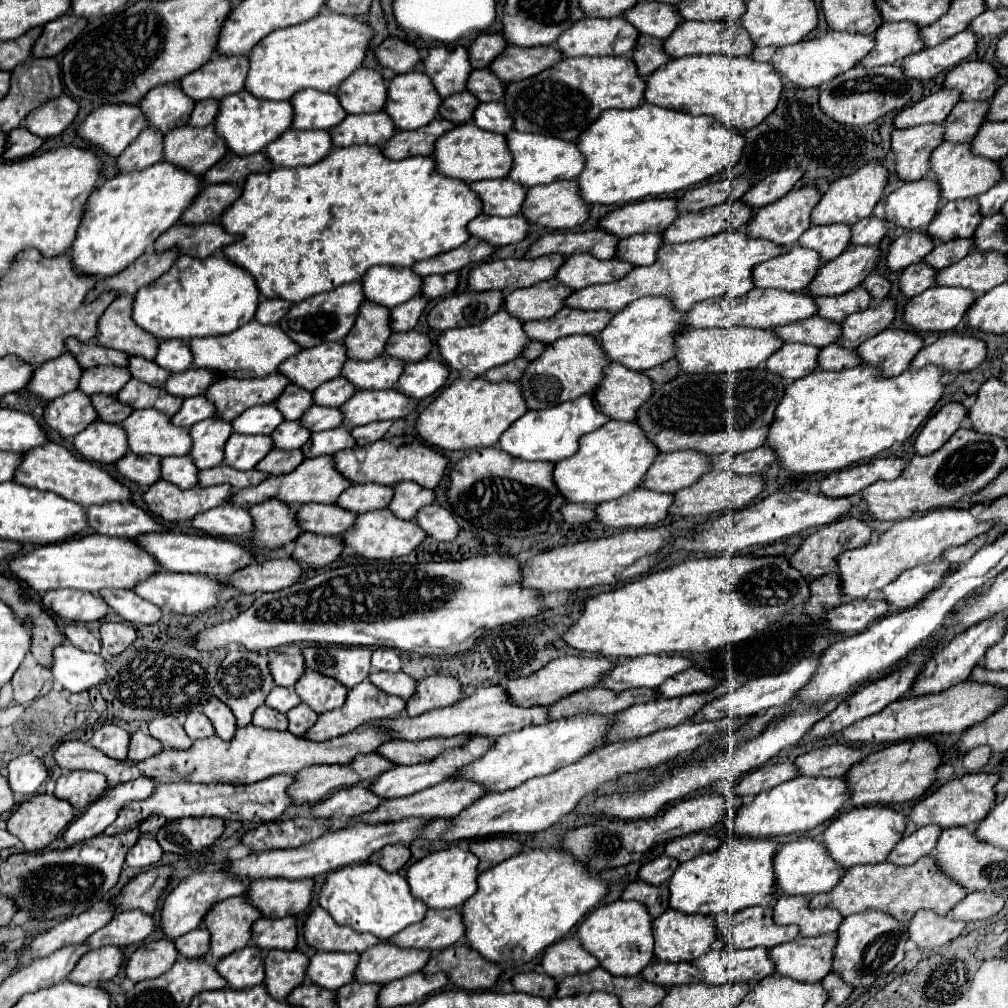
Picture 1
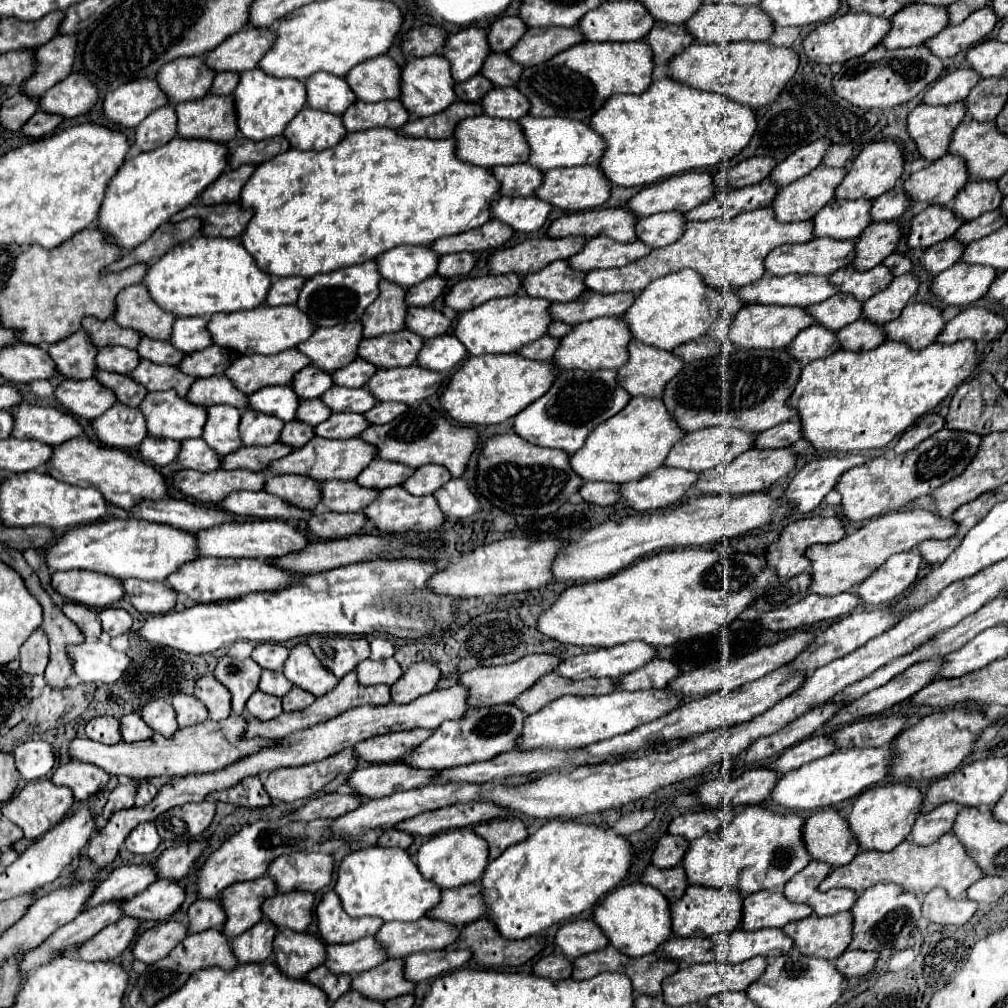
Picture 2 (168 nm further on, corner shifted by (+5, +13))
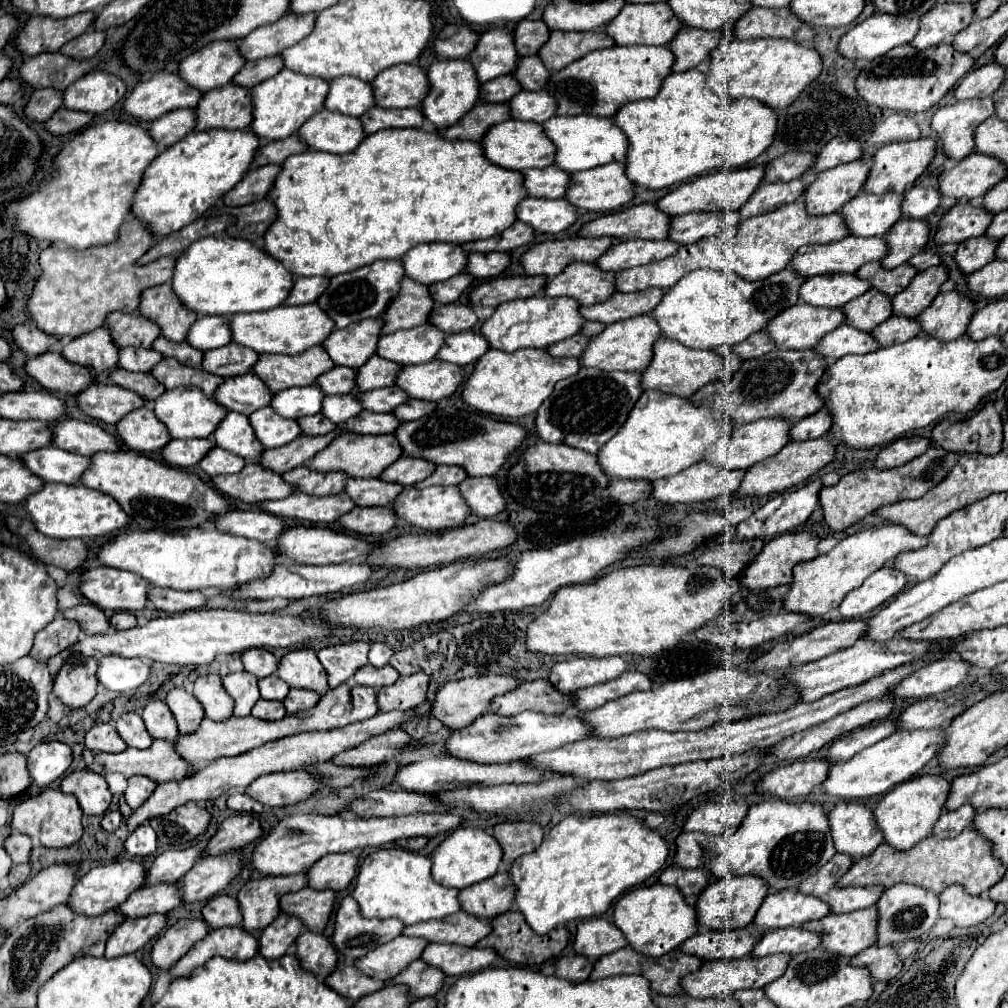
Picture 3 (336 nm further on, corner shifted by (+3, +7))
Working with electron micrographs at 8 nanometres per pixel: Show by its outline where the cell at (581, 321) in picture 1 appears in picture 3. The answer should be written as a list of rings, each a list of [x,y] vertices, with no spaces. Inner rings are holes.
[[[646,289],[646,291],[638,291],[638,293],[612,293],[602,303],[596,303],[590,307],[580,307],[580,315],[586,321],[598,321],[604,325],[616,323],[616,321],[652,311],[660,301],[660,293],[664,293],[664,289],[662,291]]]

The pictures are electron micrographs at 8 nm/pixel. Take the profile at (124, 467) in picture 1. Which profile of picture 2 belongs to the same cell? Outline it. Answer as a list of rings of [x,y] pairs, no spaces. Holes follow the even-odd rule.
[[[146,437],[140,443],[142,459],[156,467],[164,467],[164,465],[172,463],[178,457],[178,451],[180,451],[180,441],[174,441],[174,439]]]

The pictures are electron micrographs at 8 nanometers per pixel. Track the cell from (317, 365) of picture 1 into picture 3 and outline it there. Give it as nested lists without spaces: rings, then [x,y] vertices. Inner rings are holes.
[[[380,319],[358,321],[356,325],[348,325],[346,329],[334,329],[330,337],[322,343],[334,365],[358,369],[364,365],[374,353],[380,337]]]

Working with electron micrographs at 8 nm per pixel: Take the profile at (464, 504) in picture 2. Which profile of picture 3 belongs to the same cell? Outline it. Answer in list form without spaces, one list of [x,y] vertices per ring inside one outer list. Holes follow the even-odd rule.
[[[468,477],[458,485],[458,489],[470,513],[480,519],[494,517],[506,507],[506,499],[494,477]]]

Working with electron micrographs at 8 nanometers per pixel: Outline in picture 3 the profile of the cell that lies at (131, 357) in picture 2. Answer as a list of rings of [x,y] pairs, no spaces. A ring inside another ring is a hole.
[[[124,347],[124,349],[120,349],[118,367],[126,369],[126,371],[136,371],[136,373],[148,373],[160,359],[162,359],[160,353],[156,353],[154,349]]]

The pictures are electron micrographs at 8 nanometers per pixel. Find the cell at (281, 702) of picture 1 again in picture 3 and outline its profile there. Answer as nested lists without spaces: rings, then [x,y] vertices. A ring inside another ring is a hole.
[[[276,675],[260,679],[258,685],[260,685],[260,695],[264,699],[272,699],[272,701],[284,701],[284,697],[290,691],[290,687],[280,677],[276,677]]]

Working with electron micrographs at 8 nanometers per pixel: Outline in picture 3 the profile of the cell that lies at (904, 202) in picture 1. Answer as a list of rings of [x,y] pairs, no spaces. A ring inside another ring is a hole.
[[[970,153],[962,161],[958,161],[952,169],[942,171],[938,177],[938,191],[940,195],[954,197],[954,199],[978,199],[984,197],[984,193],[990,189],[990,185],[996,185],[1004,179],[1004,169],[1000,169],[998,161],[992,161],[992,157],[984,157],[982,153]]]

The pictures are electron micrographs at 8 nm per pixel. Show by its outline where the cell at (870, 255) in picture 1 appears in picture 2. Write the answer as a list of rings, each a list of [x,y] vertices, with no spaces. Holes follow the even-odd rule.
[[[880,221],[868,225],[856,241],[858,255],[852,267],[858,271],[868,271],[880,265],[888,255],[894,253],[900,237],[902,237],[902,227],[894,221]]]

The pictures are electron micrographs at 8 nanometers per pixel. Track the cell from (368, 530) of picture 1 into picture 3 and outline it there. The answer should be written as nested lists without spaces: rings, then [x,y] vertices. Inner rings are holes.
[[[404,487],[404,491],[392,503],[392,511],[398,521],[406,521],[408,525],[420,527],[424,531],[444,531],[460,527],[464,519],[470,515],[468,507],[464,505],[464,499],[458,493],[458,487],[428,487],[428,489]]]

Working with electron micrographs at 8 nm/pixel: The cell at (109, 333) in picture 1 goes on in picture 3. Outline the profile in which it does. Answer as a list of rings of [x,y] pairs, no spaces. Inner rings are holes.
[[[168,283],[146,289],[140,295],[138,313],[154,321],[160,327],[160,335],[174,343],[184,341],[190,325],[196,321],[196,317],[192,317],[188,309],[180,309],[180,301],[172,297],[172,289],[168,289]]]

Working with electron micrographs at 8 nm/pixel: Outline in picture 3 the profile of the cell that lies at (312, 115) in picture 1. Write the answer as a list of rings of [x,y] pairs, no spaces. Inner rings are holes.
[[[334,77],[324,101],[324,107],[334,113],[360,117],[364,109],[374,105],[374,95],[370,83],[356,77]]]

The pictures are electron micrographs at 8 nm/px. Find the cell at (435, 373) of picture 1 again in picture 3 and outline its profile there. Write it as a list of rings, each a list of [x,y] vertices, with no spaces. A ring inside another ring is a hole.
[[[462,331],[456,335],[454,333],[446,335],[444,345],[440,347],[436,359],[454,363],[454,365],[468,365],[478,361],[486,351],[488,351],[488,345],[484,337],[480,337],[480,333]]]

